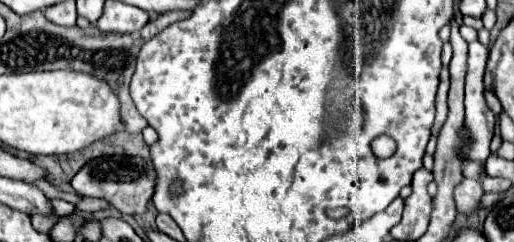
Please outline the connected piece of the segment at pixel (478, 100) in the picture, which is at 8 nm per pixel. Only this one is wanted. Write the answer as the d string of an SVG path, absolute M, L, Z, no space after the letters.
M477 40L469 44L467 56L467 76L465 76L465 124L471 136L471 160L485 162L489 152L489 142L493 138L495 116L485 102L485 64L489 50Z

